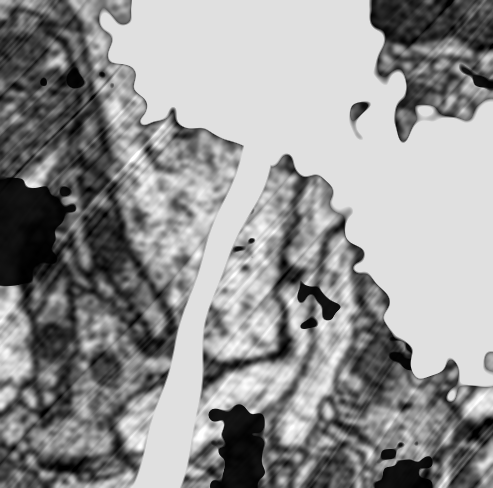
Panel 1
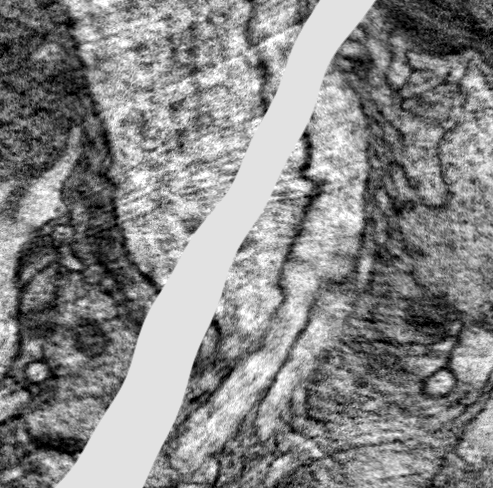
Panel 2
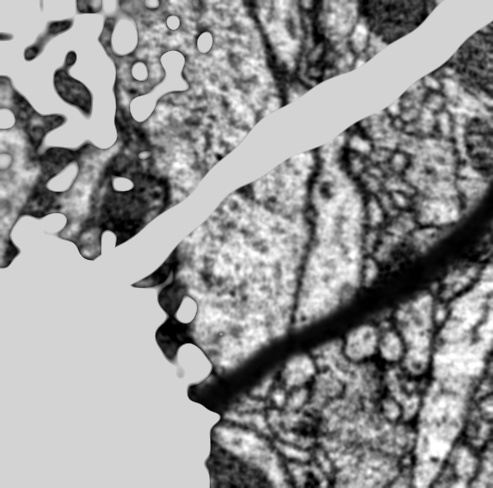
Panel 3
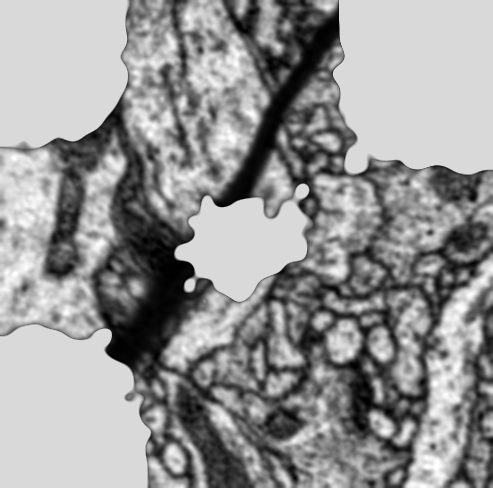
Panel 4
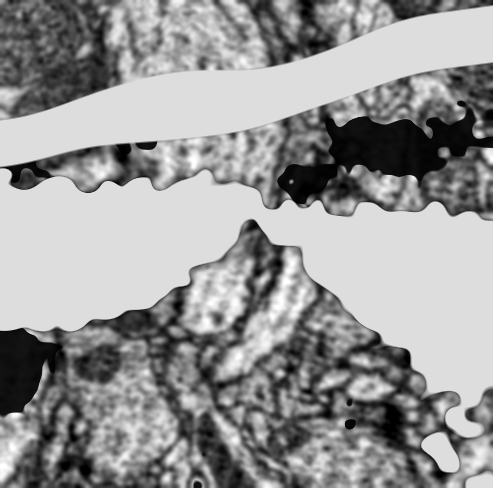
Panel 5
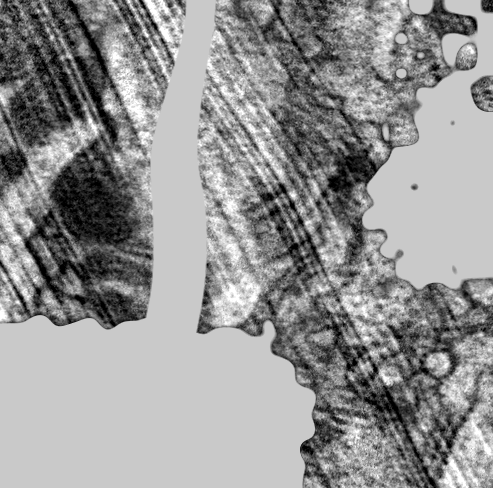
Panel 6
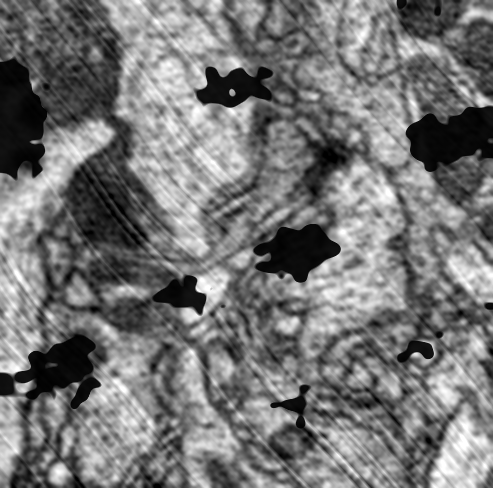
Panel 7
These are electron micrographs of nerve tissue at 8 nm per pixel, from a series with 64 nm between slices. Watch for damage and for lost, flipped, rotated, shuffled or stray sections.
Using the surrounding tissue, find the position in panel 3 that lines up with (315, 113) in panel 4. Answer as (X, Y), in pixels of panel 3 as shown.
(391, 166)

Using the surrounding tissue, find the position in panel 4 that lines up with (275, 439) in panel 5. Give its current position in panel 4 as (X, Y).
(264, 426)

